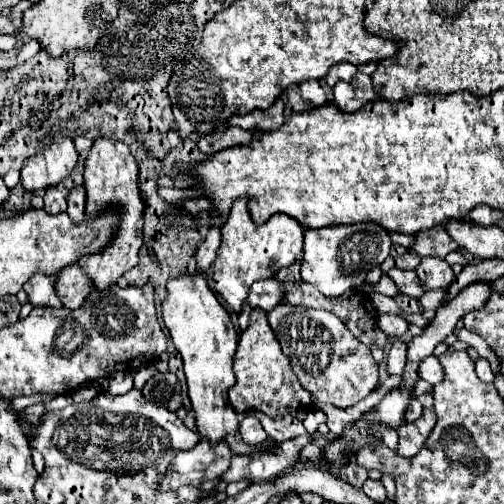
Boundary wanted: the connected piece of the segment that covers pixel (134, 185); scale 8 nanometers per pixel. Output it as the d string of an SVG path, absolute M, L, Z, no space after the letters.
M96 138L90 154L86 158L84 168L84 188L86 188L86 216L96 216L110 204L122 206L122 218L118 226L118 234L110 246L106 246L98 254L90 254L78 260L82 272L90 278L96 290L106 290L118 282L118 278L132 270L138 264L138 252L142 246L142 216L144 216L144 200L138 188L138 164L130 154L130 148L124 142L112 138Z

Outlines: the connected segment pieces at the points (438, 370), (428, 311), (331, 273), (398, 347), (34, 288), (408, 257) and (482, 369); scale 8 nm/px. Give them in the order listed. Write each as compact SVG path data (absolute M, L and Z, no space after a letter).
M436 356L424 358L424 360L420 362L420 366L418 366L418 374L420 374L422 380L426 380L426 382L430 382L430 384L438 384L438 382L444 378L442 366L440 366L440 362L438 362Z
M446 288L444 290L428 290L425 294L419 299L419 303L423 314L430 318L434 316L436 309L441 304L440 302L446 294Z
M354 224L354 226L326 226L322 230L304 232L304 254L300 264L302 280L316 286L326 296L340 296L352 288L360 288L366 272L380 266L390 256L390 236L382 226Z
M396 340L388 352L388 372L390 374L402 374L406 364L406 348L408 344L402 340Z
M34 274L24 284L24 292L28 294L28 302L32 306L50 306L50 308L62 306L58 302L58 296L54 296L54 276L46 278L42 274Z
M406 252L406 254L402 254L402 256L396 258L396 266L402 268L402 270L414 270L418 264L420 264L420 258L414 256L414 254L410 254L410 252Z
M478 358L478 360L476 360L476 374L478 374L478 378L480 378L482 382L486 382L486 384L492 384L492 382L494 382L494 372L490 370L490 364L488 364L488 360L484 360L484 358Z

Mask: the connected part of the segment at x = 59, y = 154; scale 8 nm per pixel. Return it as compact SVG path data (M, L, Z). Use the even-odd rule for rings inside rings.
M60 138L50 144L40 154L34 154L24 160L22 166L22 184L26 190L46 190L52 184L60 184L70 176L78 162L78 152L72 138Z

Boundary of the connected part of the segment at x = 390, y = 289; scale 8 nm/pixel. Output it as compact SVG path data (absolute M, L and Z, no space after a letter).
M382 274L380 282L374 286L374 290L380 292L380 294L384 294L384 296L396 296L398 294L398 288L392 284L392 280L386 274Z

